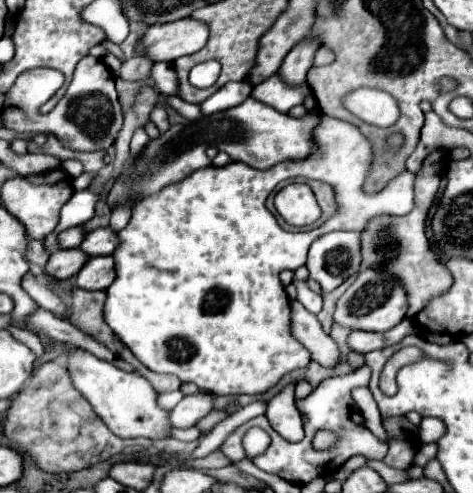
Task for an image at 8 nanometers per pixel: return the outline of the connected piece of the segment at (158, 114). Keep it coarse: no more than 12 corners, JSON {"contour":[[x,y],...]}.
{"contour":[[155,106],[149,119],[160,133],[170,127],[168,115],[163,106]]}

